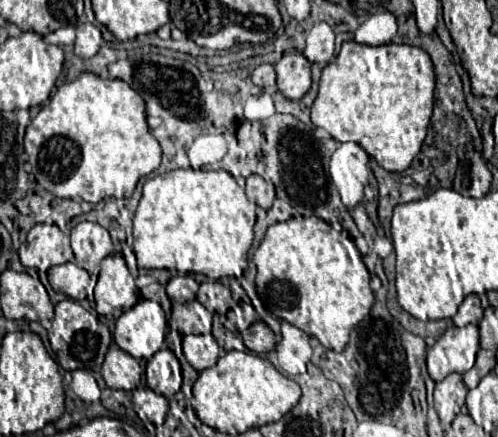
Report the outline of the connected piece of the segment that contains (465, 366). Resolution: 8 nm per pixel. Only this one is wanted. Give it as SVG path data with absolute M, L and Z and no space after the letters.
M468 324L464 328L448 328L436 344L428 350L428 374L434 382L442 382L448 374L464 374L474 366L476 354L480 350L478 326Z

